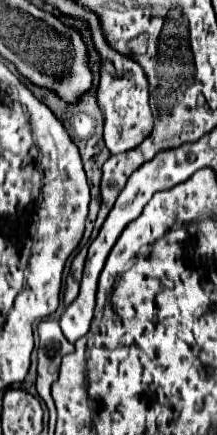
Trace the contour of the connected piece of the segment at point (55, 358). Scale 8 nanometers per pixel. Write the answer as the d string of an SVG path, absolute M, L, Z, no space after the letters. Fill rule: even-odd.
M43 321L39 325L39 349L37 349L37 393L45 401L49 411L55 411L51 399L51 385L57 381L59 365L65 355L73 351L73 345L63 337L57 321Z

